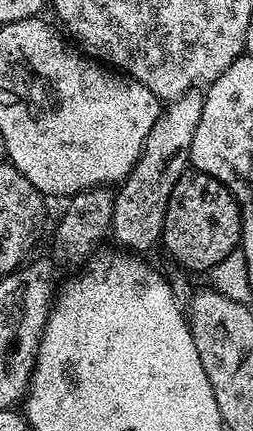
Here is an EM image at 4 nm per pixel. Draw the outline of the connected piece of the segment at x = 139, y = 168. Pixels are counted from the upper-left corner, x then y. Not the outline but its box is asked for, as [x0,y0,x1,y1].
[110,90,203,254]

